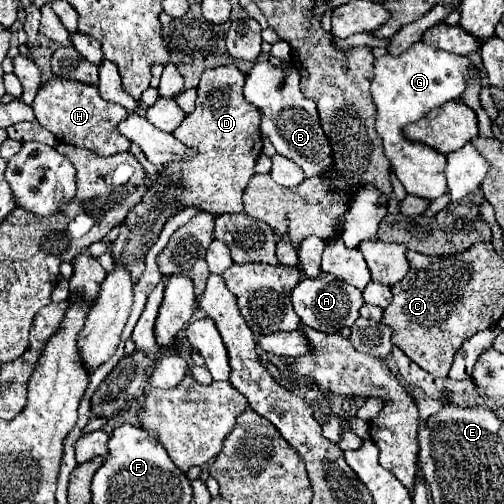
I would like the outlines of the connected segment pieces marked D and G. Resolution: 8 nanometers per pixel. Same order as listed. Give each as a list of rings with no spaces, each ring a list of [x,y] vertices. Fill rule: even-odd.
[[[234,64],[208,68],[202,74],[196,110],[172,132],[180,142],[196,148],[198,154],[190,160],[166,164],[162,174],[150,182],[142,202],[126,216],[120,236],[112,246],[112,258],[128,268],[134,284],[140,280],[140,272],[144,272],[144,256],[148,254],[148,248],[152,248],[158,232],[176,210],[188,204],[212,214],[242,210],[242,192],[248,186],[256,158],[262,152],[260,110],[244,100],[244,80],[244,74]]]
[[[422,40],[412,44],[400,56],[386,54],[374,60],[370,94],[376,104],[376,130],[384,142],[384,154],[390,160],[396,178],[404,184],[408,194],[426,200],[442,196],[446,192],[446,156],[426,144],[408,140],[404,136],[404,126],[420,120],[428,110],[460,98],[474,74],[482,74],[482,68],[478,68],[468,56],[454,56],[440,48],[432,48]]]

